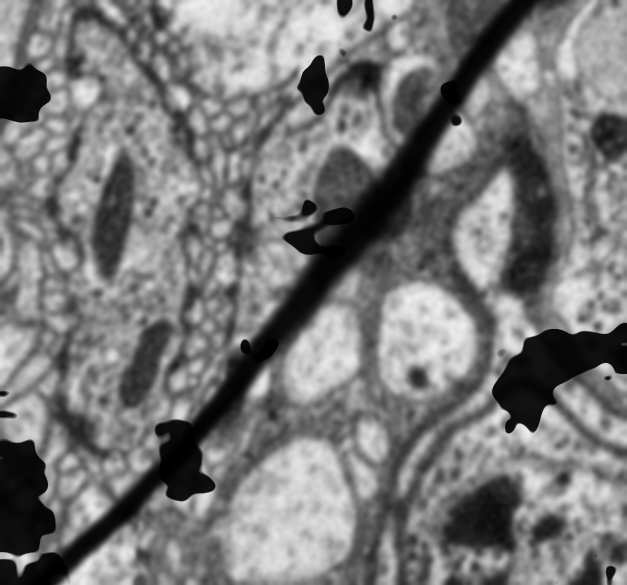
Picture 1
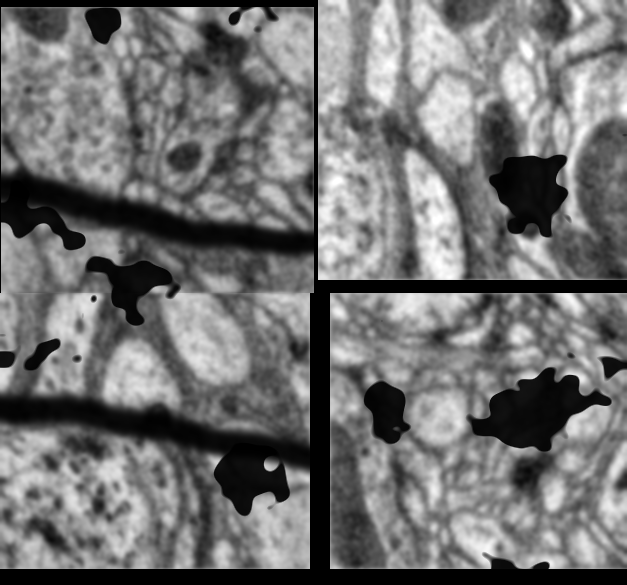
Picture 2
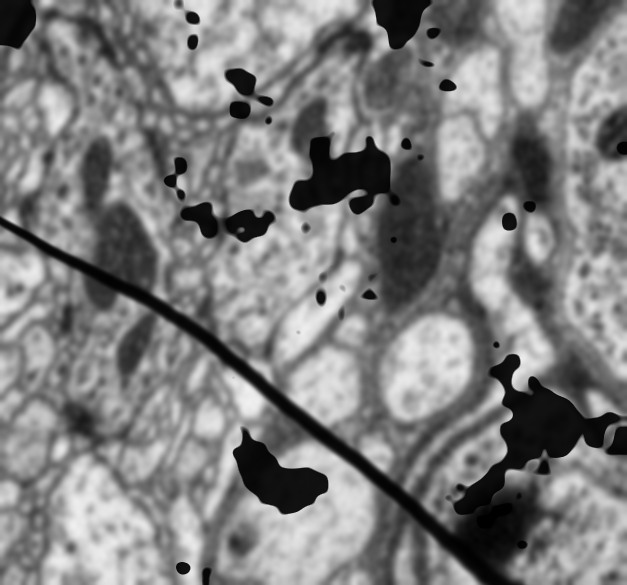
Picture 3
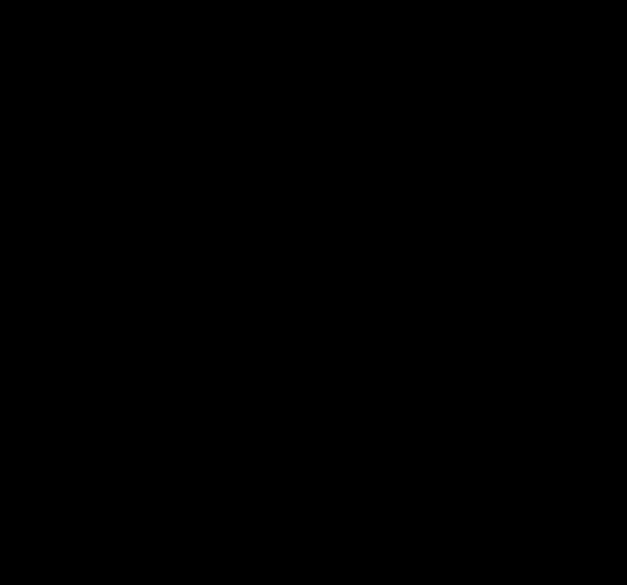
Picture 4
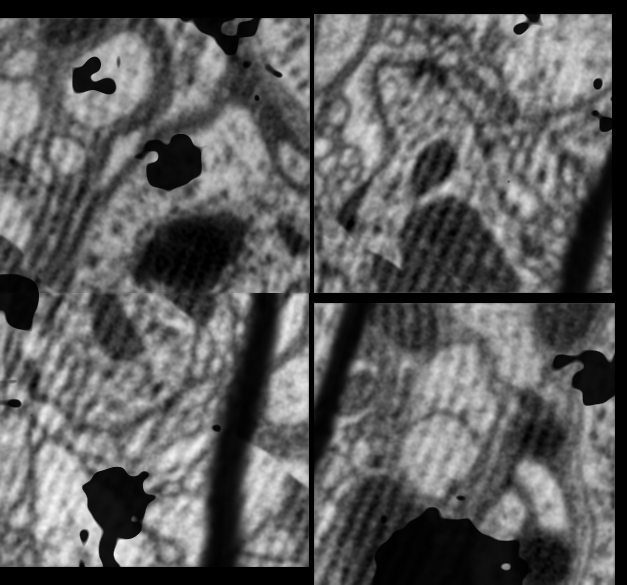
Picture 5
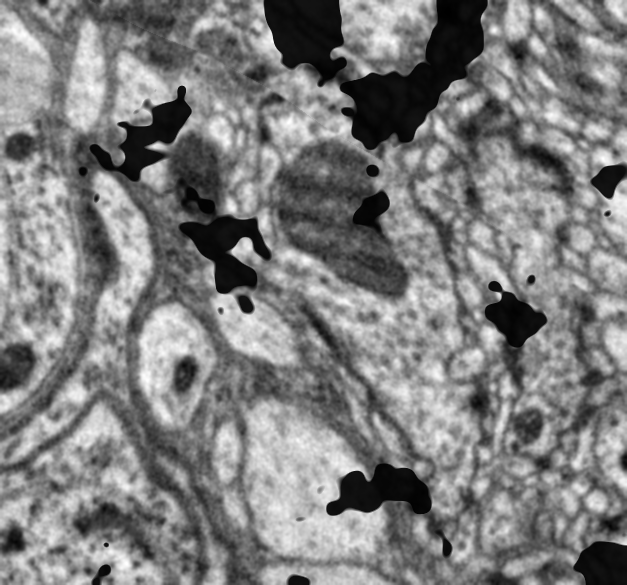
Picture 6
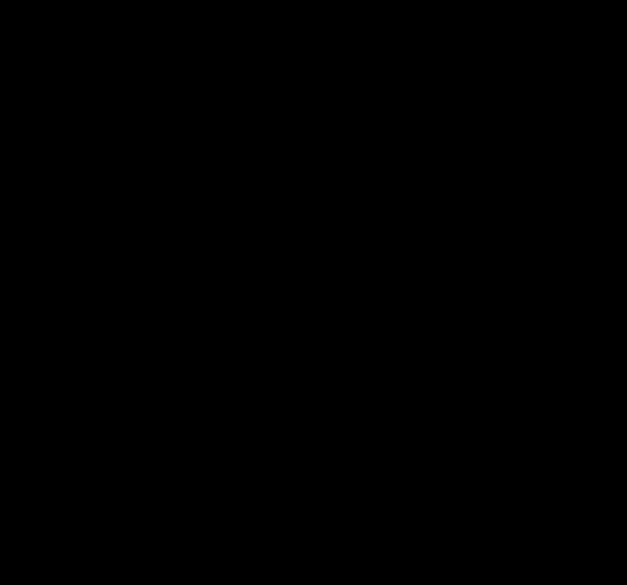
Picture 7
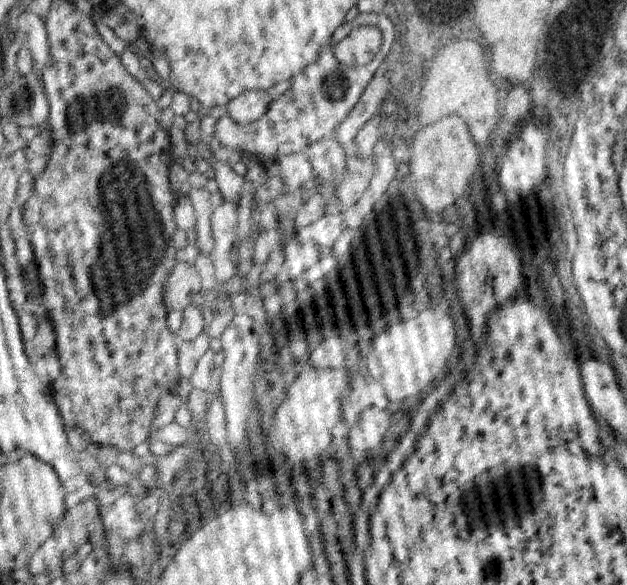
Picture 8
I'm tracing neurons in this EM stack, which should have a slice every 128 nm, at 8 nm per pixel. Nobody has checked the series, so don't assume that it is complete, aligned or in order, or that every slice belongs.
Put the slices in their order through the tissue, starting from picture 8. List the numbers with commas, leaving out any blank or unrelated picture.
8, 5, 3, 1, 6, 2

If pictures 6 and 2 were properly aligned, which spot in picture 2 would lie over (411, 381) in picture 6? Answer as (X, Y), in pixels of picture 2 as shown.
(50, 122)

